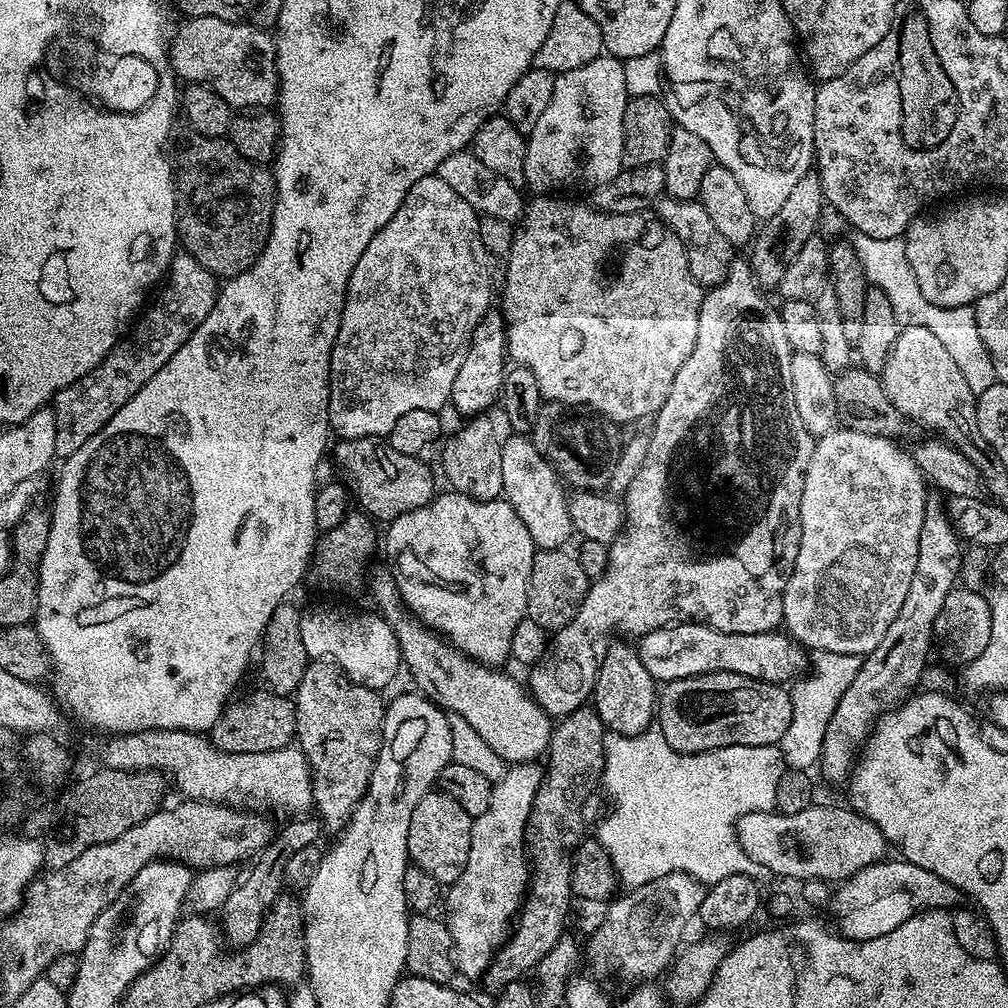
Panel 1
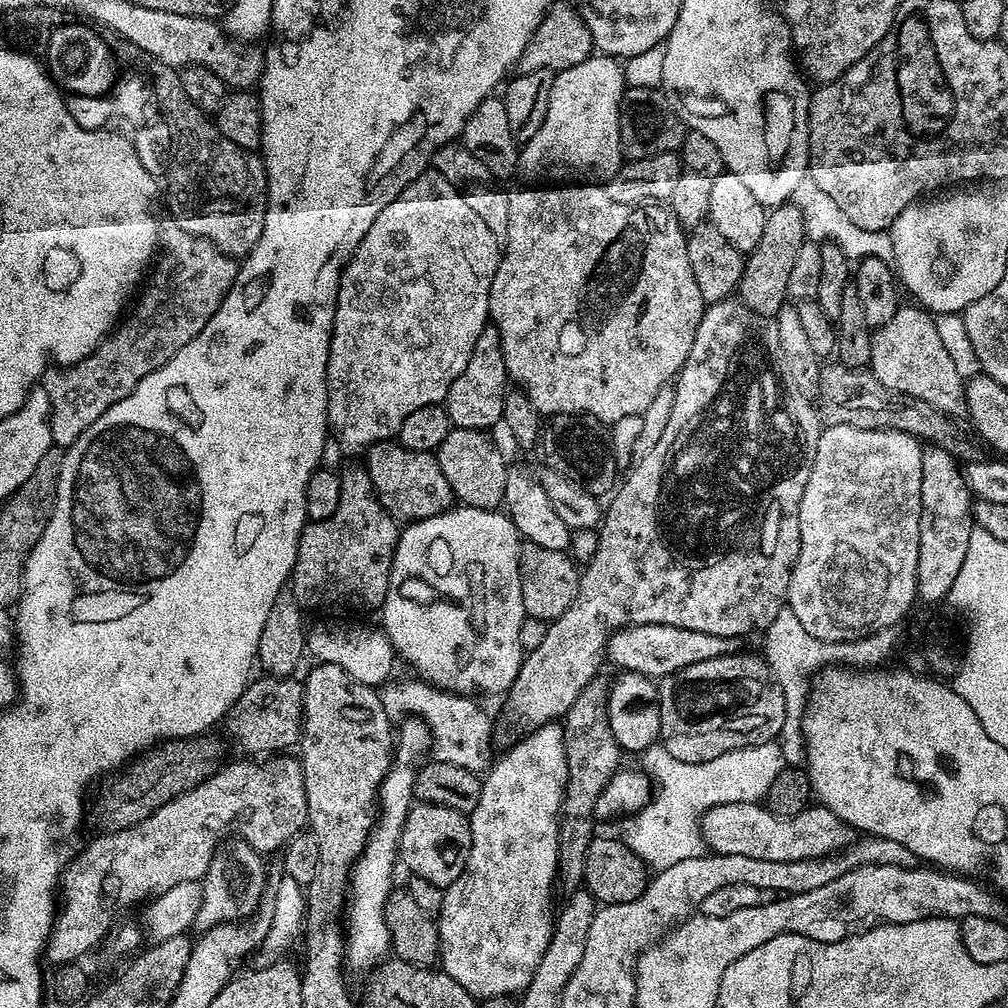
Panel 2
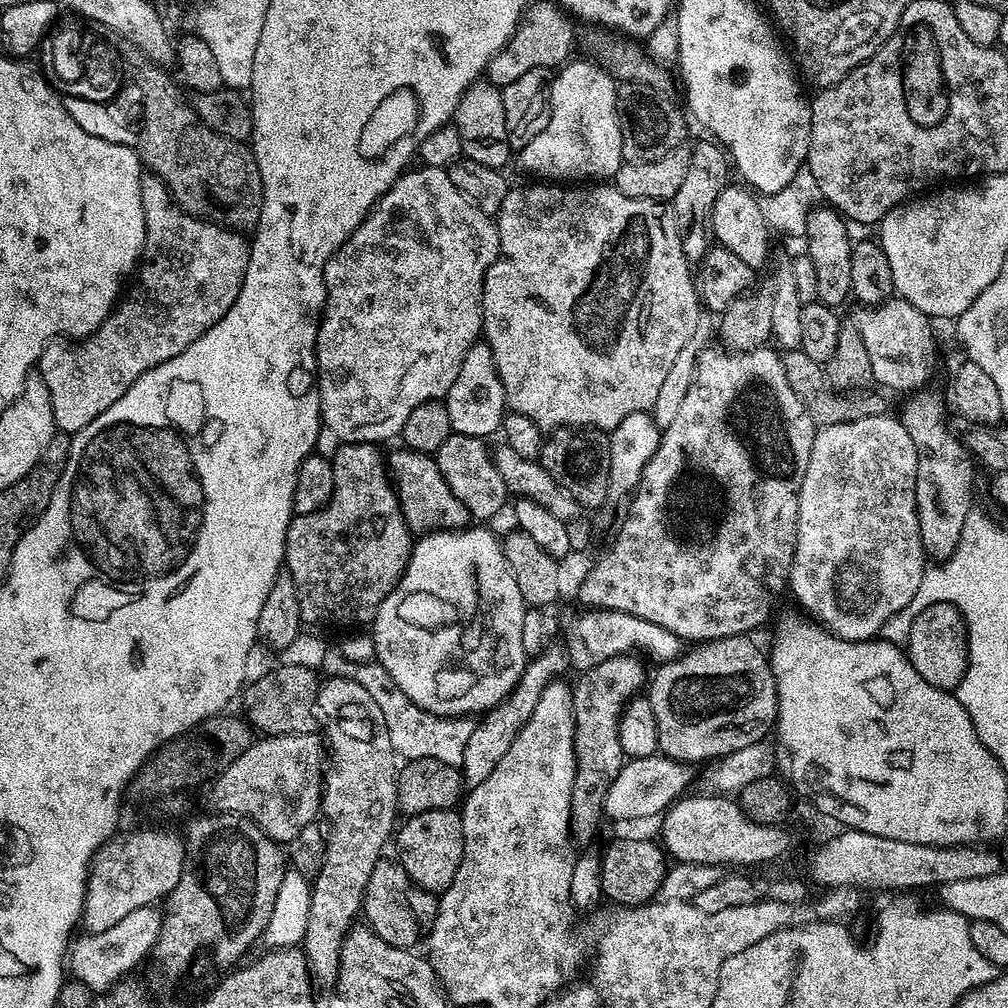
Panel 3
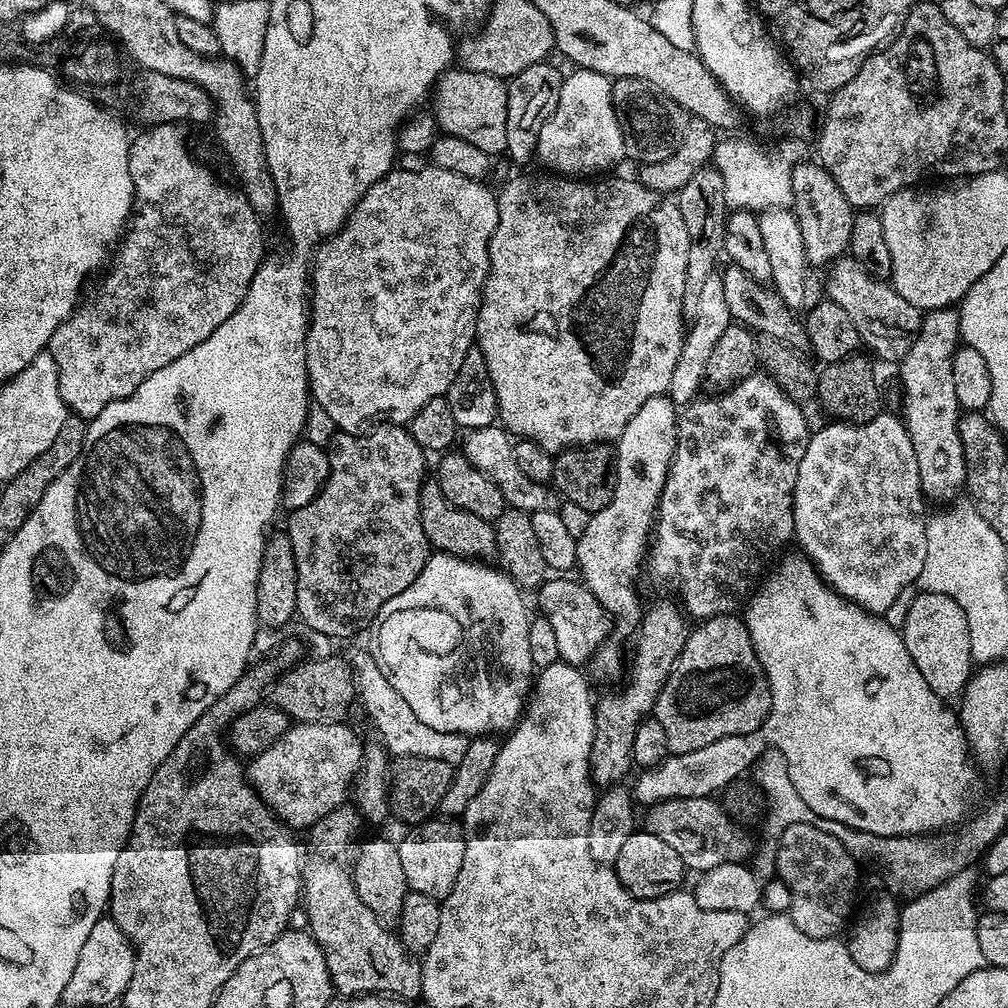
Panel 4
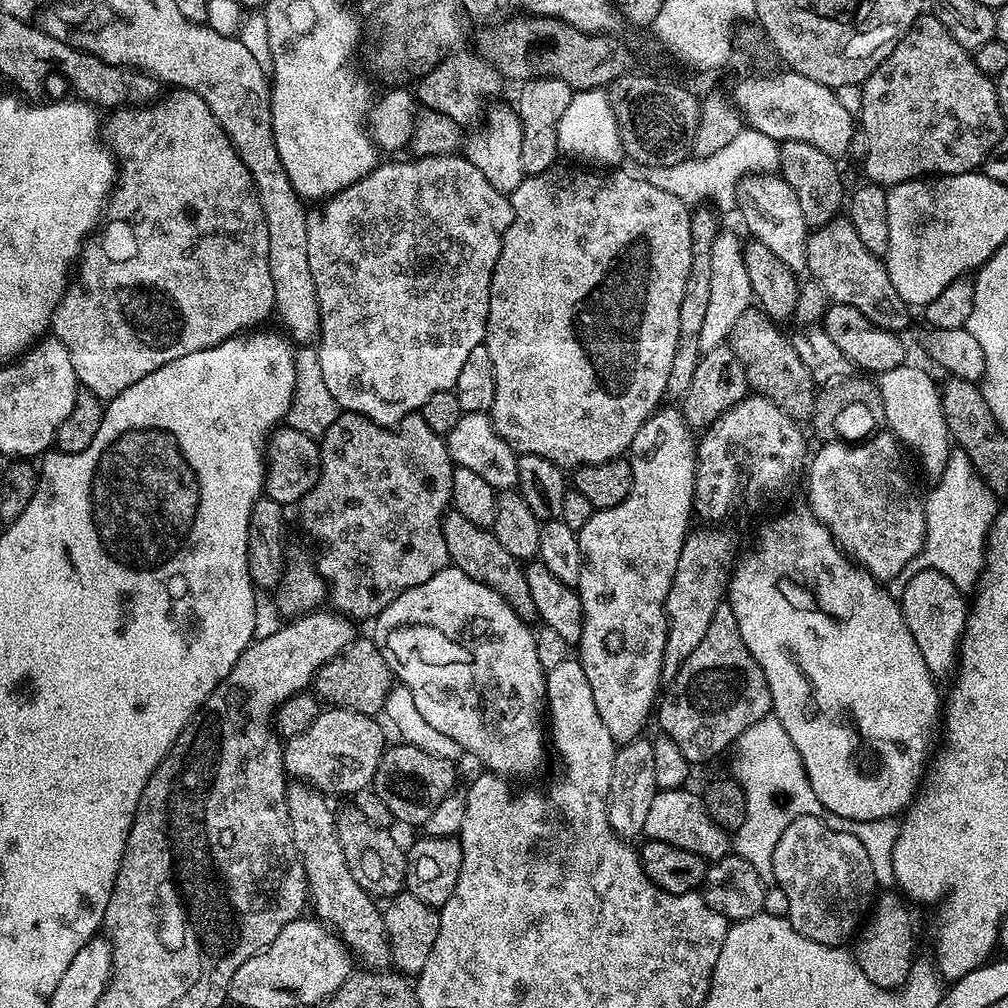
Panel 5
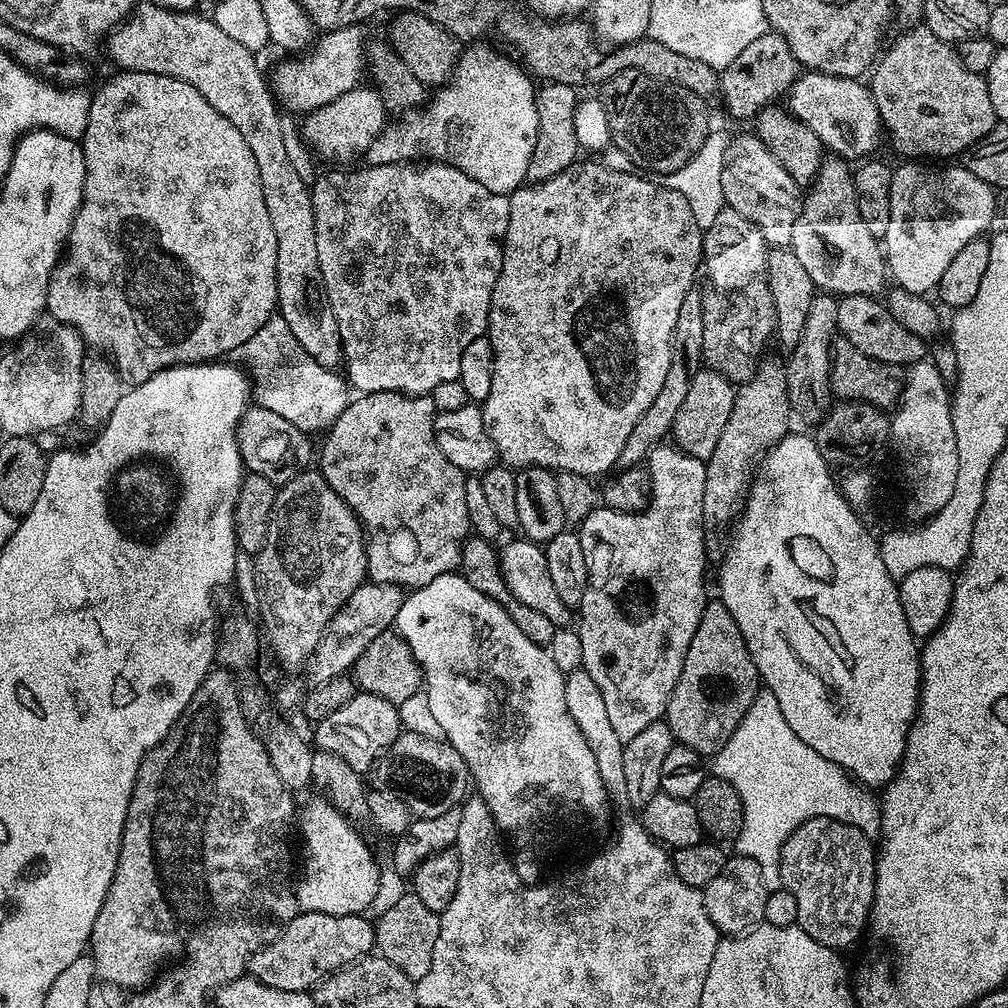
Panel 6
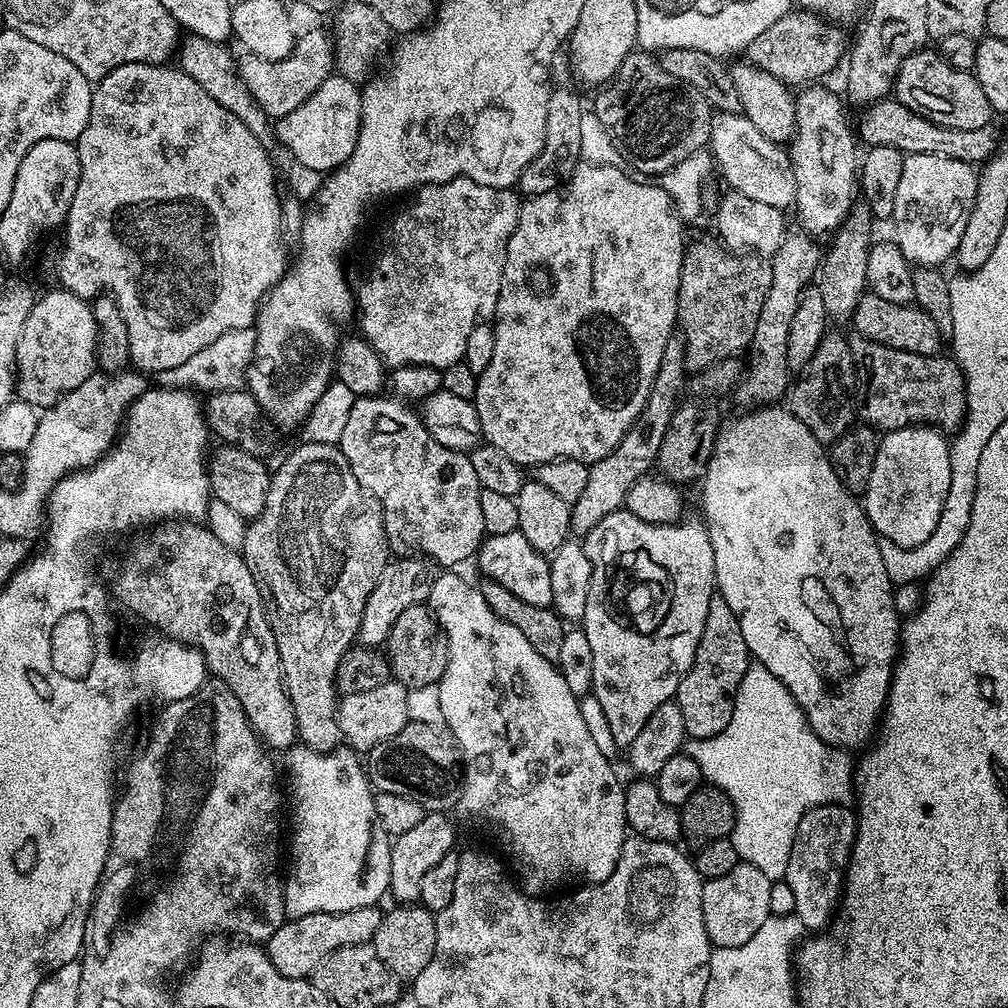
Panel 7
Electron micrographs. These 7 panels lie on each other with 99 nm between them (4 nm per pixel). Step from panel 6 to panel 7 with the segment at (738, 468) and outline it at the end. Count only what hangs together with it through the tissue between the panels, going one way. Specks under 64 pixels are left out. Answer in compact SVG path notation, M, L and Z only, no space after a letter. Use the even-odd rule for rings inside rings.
M807 234L789 235L776 255L771 257L772 285L766 293L766 302L762 302L762 314L758 318L758 326L752 335L751 351L756 351L752 361L746 364L746 375L737 383L734 397L741 404L741 409L752 410L757 406L772 406L776 400L785 395L790 387L790 369L788 366L788 339L790 338L790 322L794 322L794 310L798 310L798 302L809 287L808 280L817 275L822 263L822 248L817 241Z

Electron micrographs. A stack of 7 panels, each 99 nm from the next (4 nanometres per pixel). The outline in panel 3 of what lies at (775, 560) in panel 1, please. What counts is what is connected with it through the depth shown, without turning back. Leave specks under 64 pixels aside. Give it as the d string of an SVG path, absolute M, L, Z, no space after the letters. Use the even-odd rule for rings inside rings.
M723 346L705 348L696 362L694 382L690 382L690 390L686 390L686 398L683 399L674 422L663 429L658 450L650 458L640 485L631 493L632 505L629 506L616 537L609 542L608 549L597 558L596 565L585 574L584 581L580 584L583 607L588 610L605 608L642 616L646 622L654 622L670 630L684 642L703 642L755 633L755 628L762 627L771 618L772 611L776 608L776 599L786 592L790 584L798 538L800 487L806 466L810 462L810 450L814 450L817 431L816 423L810 418L806 406L802 406L798 394L794 394L786 378L781 353L775 347L755 348L752 352L733 352ZM553 646L541 656L531 657L525 663L524 672L520 676L520 681L510 690L510 694L502 702L498 702L493 708L488 709L476 720L476 729L474 734L470 734L470 742L466 742L466 754L462 756L462 762L459 769L464 774L464 783L469 789L477 788L486 778L490 778L494 766L502 762L506 755L506 750L514 746L514 738L530 722L530 714L534 714L534 706L538 706L538 698L542 698L542 690L553 683L564 671L569 671L570 661L566 655L565 649L559 646Z

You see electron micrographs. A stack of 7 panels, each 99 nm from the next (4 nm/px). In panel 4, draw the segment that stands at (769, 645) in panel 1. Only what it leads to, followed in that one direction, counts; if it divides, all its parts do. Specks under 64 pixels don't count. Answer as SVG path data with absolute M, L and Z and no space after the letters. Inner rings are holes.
M549 578L540 585L539 615L550 622L558 641L558 654L565 664L584 666L591 661L592 655L602 645L609 643L611 632L614 632L614 620L606 609L600 605L598 598L589 588L584 587L579 579ZM556 579L556 580L555 580Z

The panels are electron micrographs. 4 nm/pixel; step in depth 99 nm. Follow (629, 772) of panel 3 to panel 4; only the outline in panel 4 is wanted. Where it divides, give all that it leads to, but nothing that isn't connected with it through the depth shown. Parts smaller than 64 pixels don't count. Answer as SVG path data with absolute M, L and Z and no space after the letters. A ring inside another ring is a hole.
M764 725L747 734L718 738L699 750L670 754L662 763L638 774L640 776L632 785L633 799L649 808L670 798L711 797L723 791L730 782L741 779L747 769L753 769L757 761L770 751L775 751L775 747L768 736L768 727Z

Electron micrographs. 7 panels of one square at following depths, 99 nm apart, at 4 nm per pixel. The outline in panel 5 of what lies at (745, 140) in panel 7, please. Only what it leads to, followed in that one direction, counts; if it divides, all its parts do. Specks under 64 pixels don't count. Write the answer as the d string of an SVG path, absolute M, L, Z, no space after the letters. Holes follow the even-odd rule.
M753 174L744 177L736 187L738 213L748 227L748 236L762 242L762 246L777 255L786 266L797 274L803 273L808 266L806 246L810 227L803 217L801 203L794 190L779 174Z

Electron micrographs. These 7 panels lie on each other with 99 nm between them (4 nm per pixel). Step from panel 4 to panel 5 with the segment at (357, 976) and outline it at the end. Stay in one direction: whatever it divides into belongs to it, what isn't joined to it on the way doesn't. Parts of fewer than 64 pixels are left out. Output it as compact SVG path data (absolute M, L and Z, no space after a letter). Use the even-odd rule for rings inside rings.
M292 782L287 785L288 813L290 814L290 830L294 834L294 846L298 850L300 860L304 863L304 873L308 879L308 895L310 908L313 908L315 919L321 924L329 925L333 932L344 941L344 945L357 961L360 960L365 969L384 970L392 964L392 955L388 945L388 935L384 933L384 918L381 909L376 909L377 902L369 893L354 880L346 862L346 855L339 842L336 829L336 812L327 804L325 797L320 795L310 784Z

